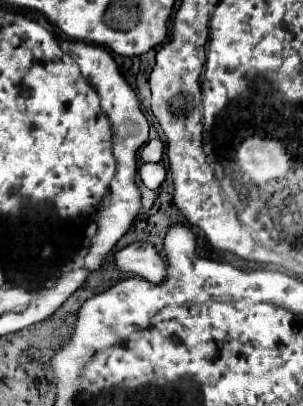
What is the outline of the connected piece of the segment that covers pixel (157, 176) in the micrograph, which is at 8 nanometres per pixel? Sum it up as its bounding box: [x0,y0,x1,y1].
[139,164,165,190]

